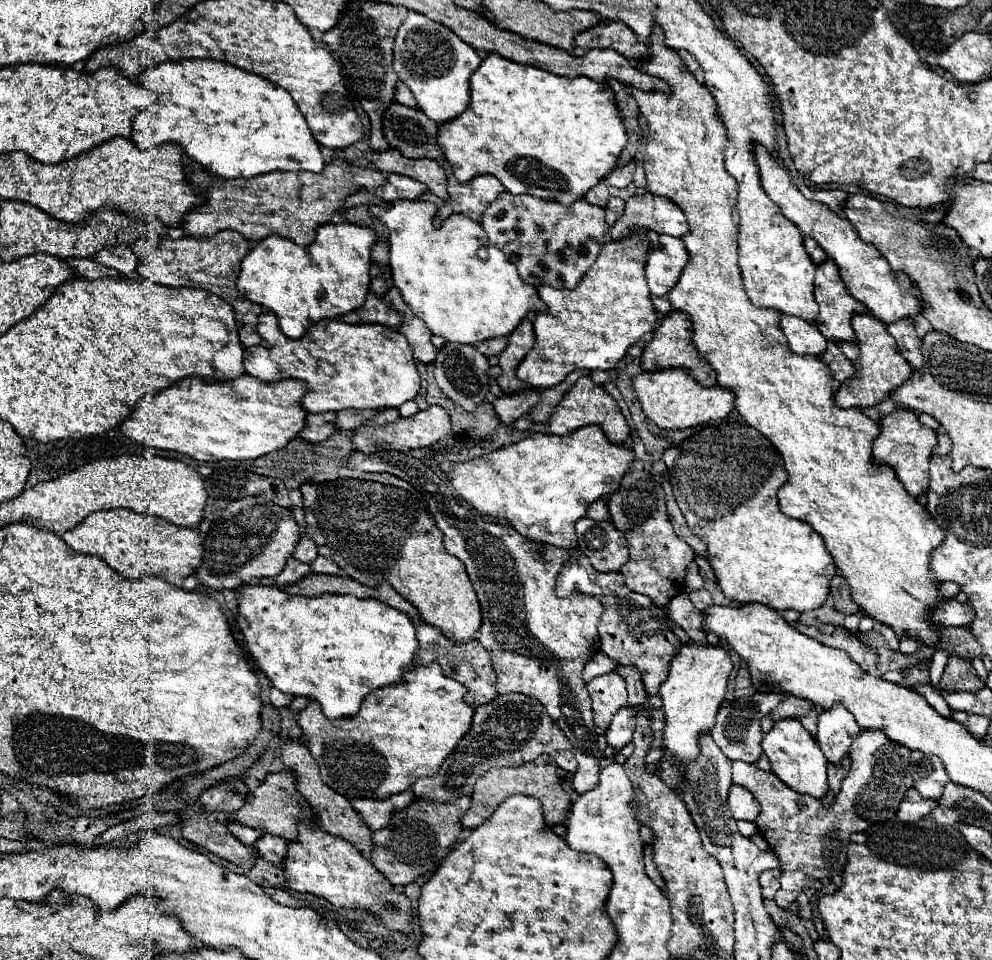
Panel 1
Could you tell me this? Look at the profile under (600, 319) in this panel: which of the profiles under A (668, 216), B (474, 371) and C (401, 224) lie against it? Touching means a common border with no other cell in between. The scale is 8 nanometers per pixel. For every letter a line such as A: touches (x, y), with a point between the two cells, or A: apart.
A: touches (618, 238)
B: apart
C: touches (541, 300)

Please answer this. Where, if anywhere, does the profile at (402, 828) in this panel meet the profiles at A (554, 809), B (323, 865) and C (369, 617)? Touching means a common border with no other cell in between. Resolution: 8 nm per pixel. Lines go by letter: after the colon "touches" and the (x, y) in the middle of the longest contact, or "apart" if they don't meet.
A: touches (466, 812)
B: touches (382, 873)
C: apart

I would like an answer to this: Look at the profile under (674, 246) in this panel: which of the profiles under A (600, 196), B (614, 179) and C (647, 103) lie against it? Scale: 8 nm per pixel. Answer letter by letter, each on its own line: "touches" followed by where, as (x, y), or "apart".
A: apart
B: apart
C: touches (683, 267)

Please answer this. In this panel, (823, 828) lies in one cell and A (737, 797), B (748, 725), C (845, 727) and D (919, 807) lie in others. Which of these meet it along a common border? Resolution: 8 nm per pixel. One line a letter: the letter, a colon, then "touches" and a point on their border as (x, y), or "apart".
A: touches (752, 795)
B: touches (744, 761)
C: touches (853, 741)
D: touches (901, 799)

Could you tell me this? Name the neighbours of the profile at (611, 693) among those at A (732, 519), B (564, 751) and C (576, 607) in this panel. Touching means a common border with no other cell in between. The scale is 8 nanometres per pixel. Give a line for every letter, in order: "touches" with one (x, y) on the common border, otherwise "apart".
A: apart
B: apart
C: touches (591, 711)

